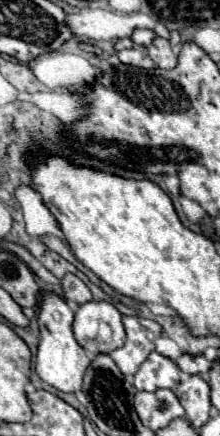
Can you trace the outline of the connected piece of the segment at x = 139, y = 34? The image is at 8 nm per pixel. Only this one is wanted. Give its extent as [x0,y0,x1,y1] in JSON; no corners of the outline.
[131,30,155,46]

